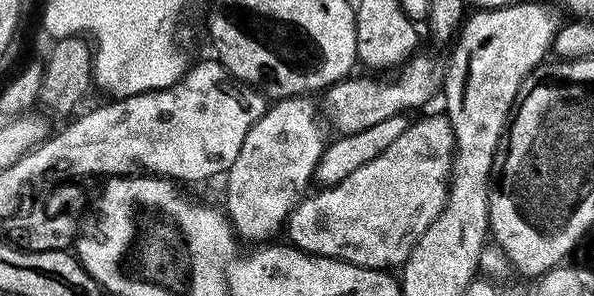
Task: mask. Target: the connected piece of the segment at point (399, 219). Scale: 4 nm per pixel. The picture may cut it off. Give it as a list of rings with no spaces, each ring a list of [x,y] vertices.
[[[445,114],[426,115],[423,119],[416,120],[415,123],[413,120],[406,126],[404,133],[400,133],[400,137],[396,137],[396,141],[392,141],[392,145],[388,145],[388,149],[384,149],[384,153],[380,153],[380,157],[372,157],[372,161],[368,161],[368,165],[360,165],[360,169],[356,169],[356,173],[348,173],[348,177],[344,177],[339,183],[323,186],[321,189],[318,189],[322,191],[316,192],[315,195],[307,194],[299,199],[298,206],[294,208],[284,224],[285,233],[290,234],[290,237],[288,237],[289,242],[310,255],[323,255],[333,259],[343,259],[352,265],[377,267],[379,269],[401,268],[406,258],[412,253],[412,249],[420,241],[424,229],[428,229],[428,225],[432,225],[432,221],[436,221],[436,217],[444,209],[446,194],[450,188],[450,166],[453,160],[454,134],[452,133],[450,120],[446,118]]]

